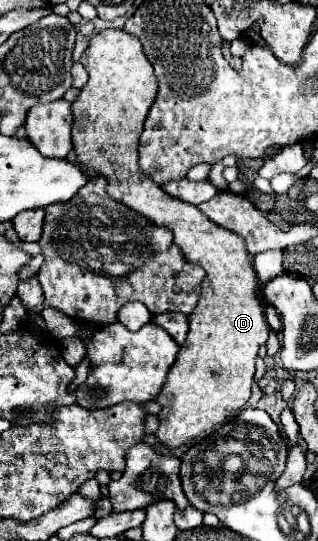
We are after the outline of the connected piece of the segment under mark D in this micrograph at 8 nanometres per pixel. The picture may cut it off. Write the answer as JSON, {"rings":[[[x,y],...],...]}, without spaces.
{"rings":[[[107,28],[93,36],[89,48],[81,58],[81,64],[89,72],[89,82],[83,86],[81,96],[73,102],[73,114],[77,116],[73,124],[73,148],[77,152],[77,162],[109,178],[107,192],[111,198],[125,202],[129,208],[141,212],[157,226],[167,226],[173,232],[175,244],[179,244],[185,258],[193,264],[199,264],[207,272],[205,280],[201,282],[199,304],[195,312],[189,316],[187,344],[181,346],[177,360],[167,374],[167,384],[157,398],[163,410],[159,412],[161,424],[155,436],[161,444],[175,450],[185,442],[197,438],[199,434],[219,428],[225,422],[225,418],[229,416],[235,418],[239,414],[235,410],[241,410],[247,404],[251,396],[257,352],[267,342],[267,336],[271,332],[261,304],[261,292],[259,292],[261,286],[259,286],[253,262],[249,260],[249,252],[245,250],[245,240],[239,234],[223,230],[223,226],[217,226],[215,222],[205,218],[205,214],[201,216],[201,210],[197,206],[165,194],[163,188],[159,188],[147,174],[141,174],[143,170],[139,168],[139,152],[137,152],[139,136],[143,132],[143,122],[149,114],[149,108],[157,96],[157,78],[153,74],[151,62],[143,54],[141,42],[133,34],[127,34],[125,30]]]}

